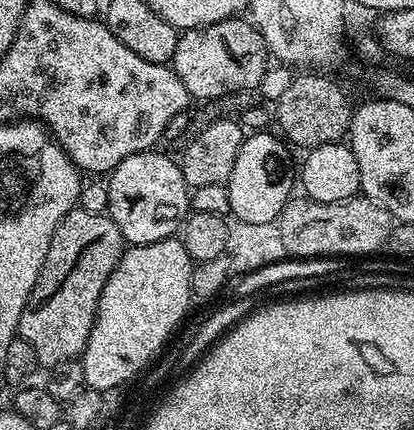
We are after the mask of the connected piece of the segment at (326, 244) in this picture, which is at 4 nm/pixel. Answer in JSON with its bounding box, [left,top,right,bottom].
[278,194,392,258]

